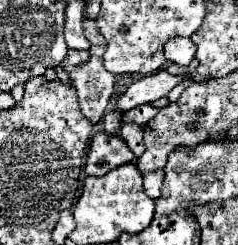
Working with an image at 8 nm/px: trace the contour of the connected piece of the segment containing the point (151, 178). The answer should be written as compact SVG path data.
M164 171L156 173L144 173L144 191L148 197L158 199L160 197L160 185L163 185Z

